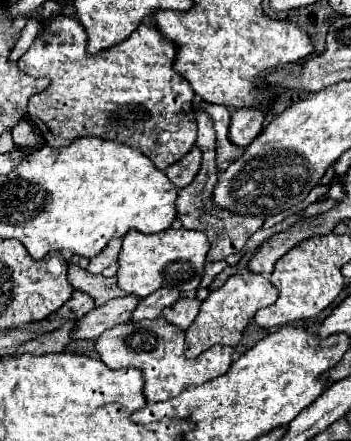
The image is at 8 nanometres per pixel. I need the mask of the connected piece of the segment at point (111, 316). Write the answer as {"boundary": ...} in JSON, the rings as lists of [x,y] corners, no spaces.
{"boundary":[[[127,295],[127,297],[113,299],[113,301],[105,303],[103,307],[89,311],[83,319],[75,321],[73,339],[99,339],[99,335],[105,329],[127,323],[131,319],[131,311],[135,307],[137,307],[137,297]]]}

